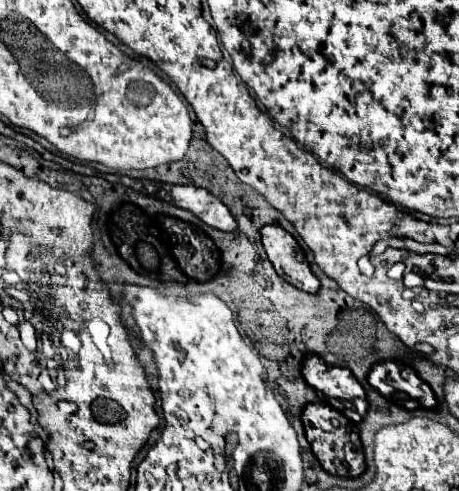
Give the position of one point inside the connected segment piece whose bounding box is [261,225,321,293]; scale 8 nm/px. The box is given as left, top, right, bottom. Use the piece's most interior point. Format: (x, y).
(282, 250)

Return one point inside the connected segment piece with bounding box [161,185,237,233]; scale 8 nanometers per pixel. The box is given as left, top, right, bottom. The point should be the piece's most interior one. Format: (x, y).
(209, 209)

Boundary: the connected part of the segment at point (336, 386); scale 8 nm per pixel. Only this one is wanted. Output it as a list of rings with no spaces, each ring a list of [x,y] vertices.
[[[317,355],[303,359],[303,377],[317,391],[319,399],[343,399],[343,405],[331,405],[353,423],[361,423],[369,407],[363,385],[349,369],[329,367]]]

